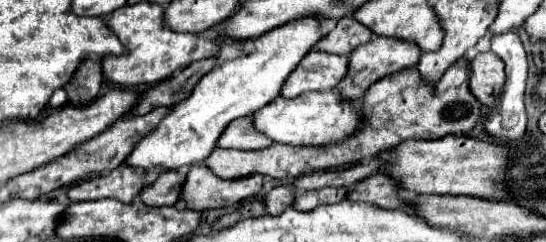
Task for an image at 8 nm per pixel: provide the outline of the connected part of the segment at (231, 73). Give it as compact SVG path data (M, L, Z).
M303 16L255 38L253 52L223 62L219 68L205 74L195 86L191 98L175 104L165 122L147 134L147 138L135 146L125 162L143 170L153 166L163 166L169 170L205 160L229 122L261 110L281 94L281 88L295 66L325 36L321 24L323 20L319 16Z

